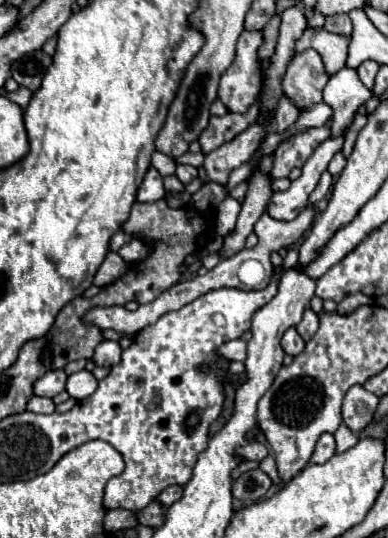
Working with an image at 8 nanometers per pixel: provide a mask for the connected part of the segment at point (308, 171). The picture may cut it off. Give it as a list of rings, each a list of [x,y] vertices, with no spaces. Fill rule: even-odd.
[[[343,136],[339,138],[327,138],[309,158],[309,162],[303,166],[301,178],[291,182],[289,190],[275,192],[268,204],[268,214],[275,220],[293,220],[299,216],[301,210],[309,206],[309,194],[319,182],[321,172],[327,170],[329,160],[335,152],[339,152],[343,146]]]

